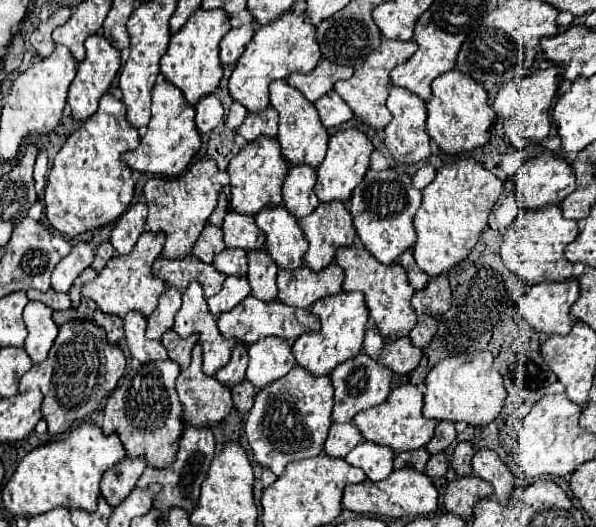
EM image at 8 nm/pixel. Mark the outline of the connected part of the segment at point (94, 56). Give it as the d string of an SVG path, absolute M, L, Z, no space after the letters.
M102 33L90 35L84 45L86 45L86 57L84 57L84 61L78 63L78 73L76 73L76 77L70 85L70 91L68 91L68 105L72 107L72 117L80 119L80 121L84 121L96 113L100 97L110 89L114 75L122 67L120 51L114 49L112 43L108 39L104 39Z

